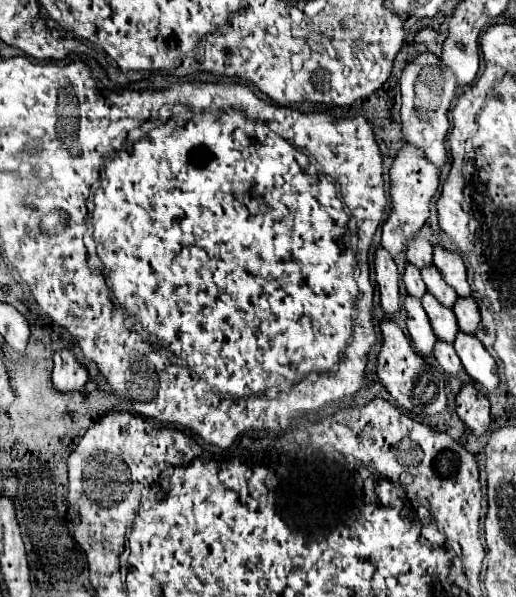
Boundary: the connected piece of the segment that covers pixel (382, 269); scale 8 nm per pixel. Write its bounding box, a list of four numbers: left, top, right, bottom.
[374,245,400,315]

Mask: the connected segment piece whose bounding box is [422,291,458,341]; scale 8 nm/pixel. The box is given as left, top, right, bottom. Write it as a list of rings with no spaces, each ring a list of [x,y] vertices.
[[[424,293],[422,295],[422,305],[430,317],[430,323],[432,323],[432,329],[436,333],[438,339],[444,339],[444,341],[454,341],[456,333],[458,333],[458,323],[456,323],[456,317],[454,317],[454,311],[444,307],[432,293]]]

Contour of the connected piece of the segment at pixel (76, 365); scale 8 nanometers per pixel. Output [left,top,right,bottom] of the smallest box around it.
[52,349,88,391]

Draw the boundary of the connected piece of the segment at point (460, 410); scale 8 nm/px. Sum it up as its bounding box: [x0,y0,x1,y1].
[456,383,490,433]

